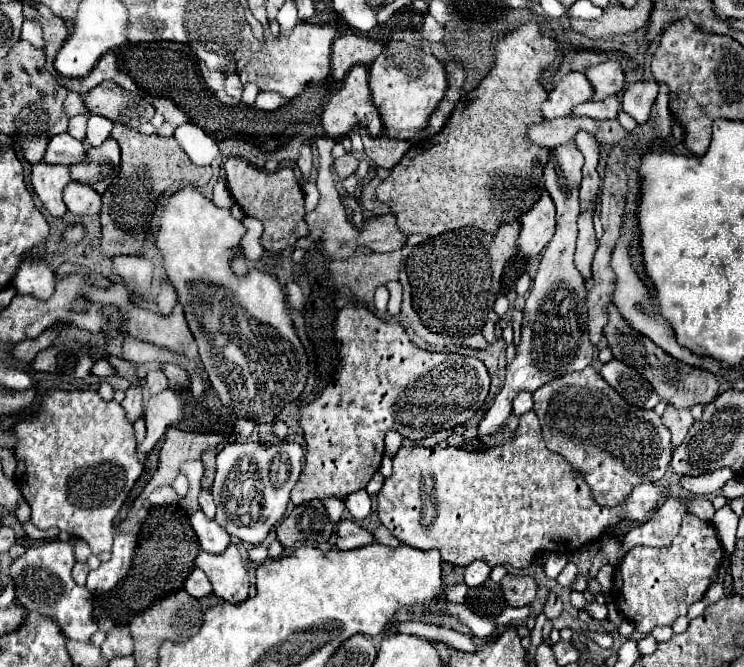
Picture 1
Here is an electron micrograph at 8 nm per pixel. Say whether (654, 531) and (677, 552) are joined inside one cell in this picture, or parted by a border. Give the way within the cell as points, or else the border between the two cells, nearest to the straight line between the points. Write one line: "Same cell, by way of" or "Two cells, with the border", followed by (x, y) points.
Two cells, with the border (621, 555), (627, 554), (633, 547), (641, 545), (658, 548), (668, 547), (679, 534), (683, 517), (690, 513)

